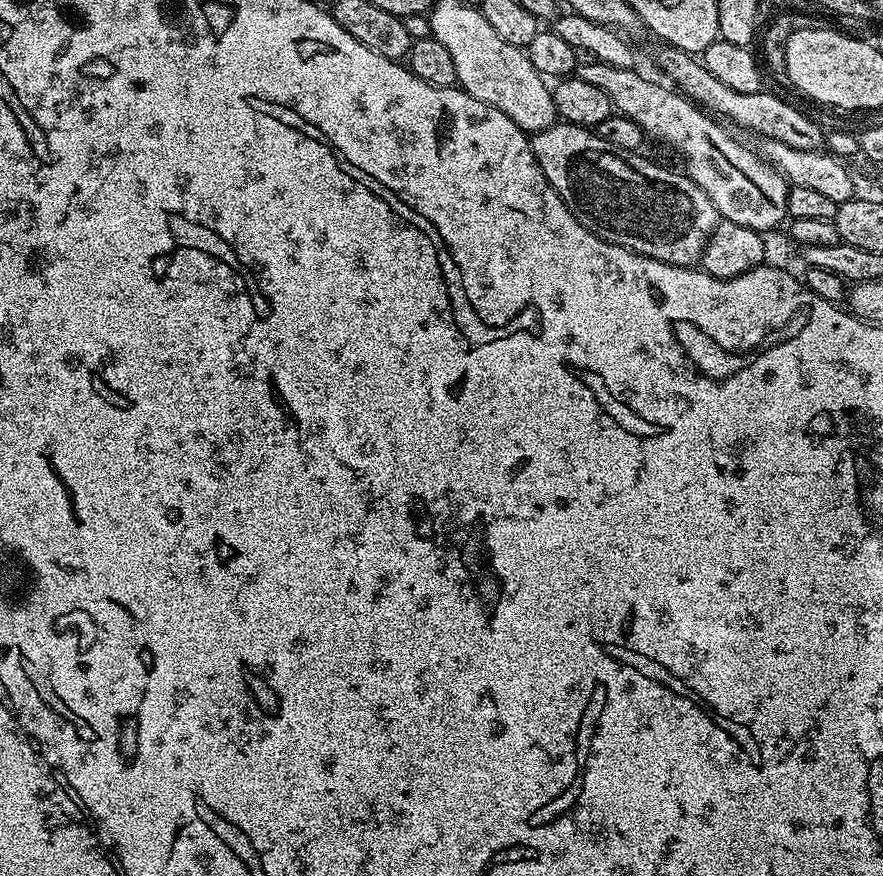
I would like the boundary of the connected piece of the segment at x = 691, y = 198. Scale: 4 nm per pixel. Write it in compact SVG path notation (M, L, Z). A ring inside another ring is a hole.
M563 122L551 124L546 130L535 133L531 137L531 142L534 158L538 162L542 174L546 174L550 186L554 186L554 190L563 198L566 206L587 228L591 228L593 232L603 236L606 240L612 241L613 244L621 244L623 248L629 248L629 250L636 252L640 256L649 256L655 260L661 260L674 266L690 268L699 265L703 261L704 251L718 223L718 213L716 207L710 202L710 198L706 198L706 194L702 189L693 180L688 179L687 175L681 174L679 171L677 171L678 173L671 172L670 169L663 168L660 164L651 164L650 161L643 160L643 155L640 154L621 154L616 148L610 146L610 142L602 142L602 138L598 138L595 131L579 128L576 124L566 124Z

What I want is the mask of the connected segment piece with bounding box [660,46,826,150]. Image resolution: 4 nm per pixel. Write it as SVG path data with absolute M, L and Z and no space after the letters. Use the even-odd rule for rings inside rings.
M664 46L661 49L660 68L669 76L667 79L701 109L725 121L733 120L738 127L756 132L757 137L765 136L778 142L786 142L786 146L794 146L794 150L820 150L825 147L825 129L820 129L806 113L799 112L790 101L783 100L782 97L775 96L767 90L754 94L738 94L738 90L722 86L722 82L718 82L718 78L714 78L714 74L710 74L710 70L706 70L706 66L693 53L671 46Z

